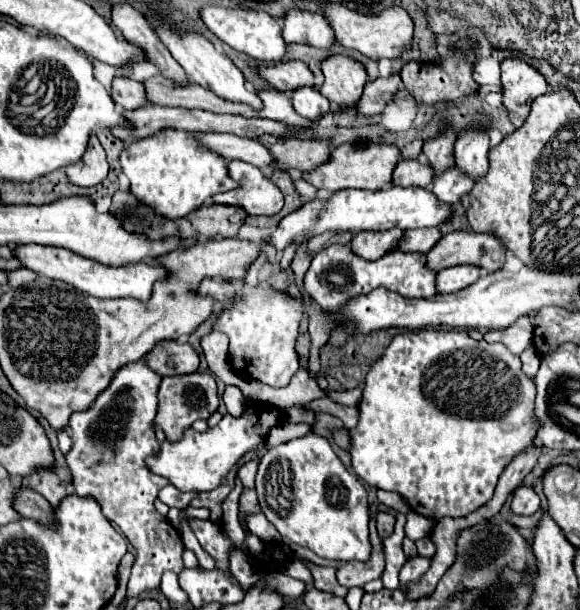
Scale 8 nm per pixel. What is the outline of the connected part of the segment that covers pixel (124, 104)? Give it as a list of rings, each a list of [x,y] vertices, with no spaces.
[[[117,76],[113,80],[111,98],[121,110],[135,110],[135,108],[141,108],[147,104],[143,84],[135,82],[131,78],[123,78],[123,76]]]

